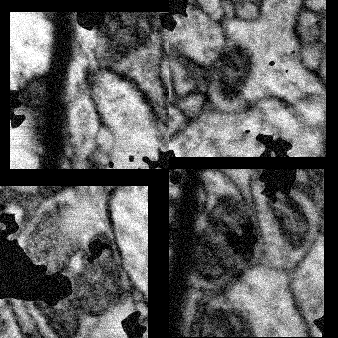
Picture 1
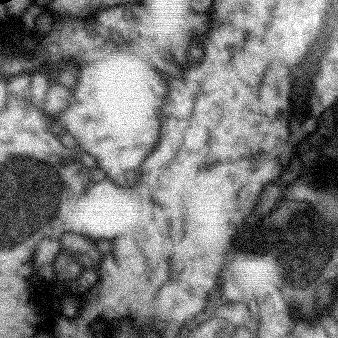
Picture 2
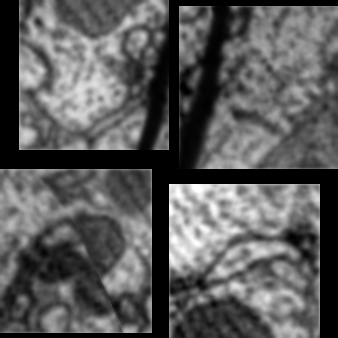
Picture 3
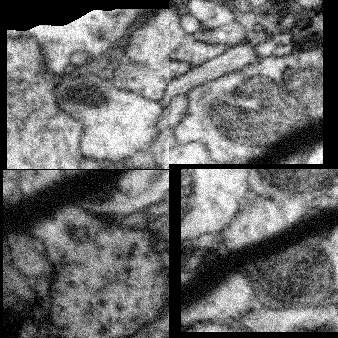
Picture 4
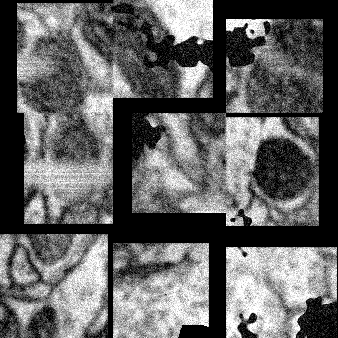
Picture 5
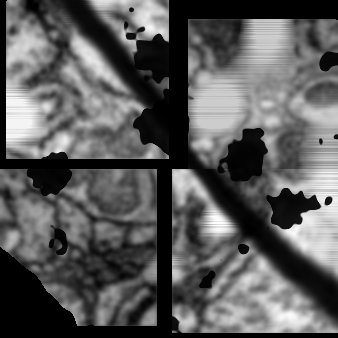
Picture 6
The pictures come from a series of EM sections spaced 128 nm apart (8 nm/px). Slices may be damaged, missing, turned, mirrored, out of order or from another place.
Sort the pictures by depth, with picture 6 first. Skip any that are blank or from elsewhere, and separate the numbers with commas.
6, 5, 1, 4, 2, 3

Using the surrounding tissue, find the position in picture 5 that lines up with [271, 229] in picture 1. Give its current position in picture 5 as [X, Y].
[101, 74]

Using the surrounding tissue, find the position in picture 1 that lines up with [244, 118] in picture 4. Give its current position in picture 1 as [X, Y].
[86, 298]

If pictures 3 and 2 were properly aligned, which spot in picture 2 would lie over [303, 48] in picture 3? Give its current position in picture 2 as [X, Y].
[260, 76]

